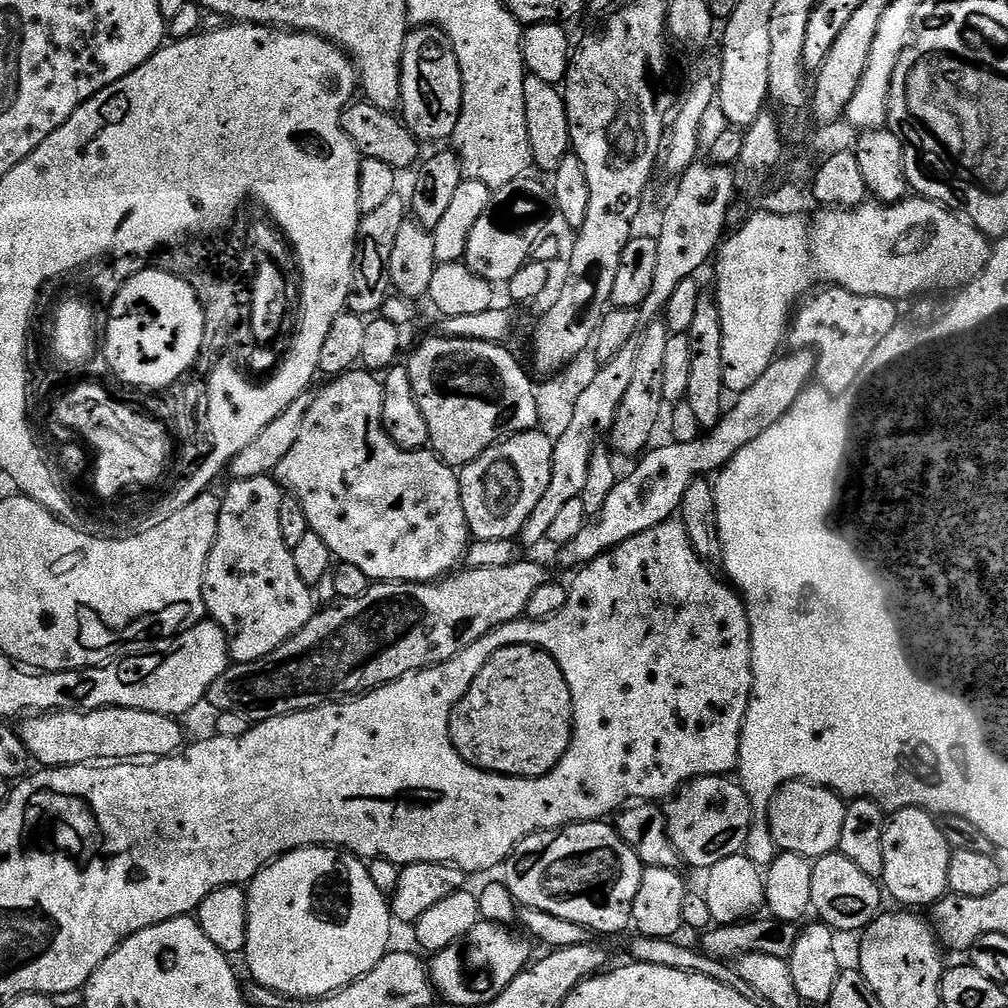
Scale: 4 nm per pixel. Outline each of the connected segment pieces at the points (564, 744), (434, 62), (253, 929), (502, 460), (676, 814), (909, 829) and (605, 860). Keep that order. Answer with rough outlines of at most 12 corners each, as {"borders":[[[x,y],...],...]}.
{"borders":[[[535,644],[499,648],[454,706],[467,764],[553,772],[572,695]],[[442,28],[409,31],[400,63],[404,125],[447,141],[462,70]],[[295,848],[246,888],[251,979],[316,1000],[390,951],[367,863]],[[553,437],[501,439],[459,469],[477,541],[519,537],[552,473]],[[698,776],[667,801],[685,865],[745,851],[752,804],[732,778]],[[901,808],[882,834],[882,884],[912,910],[949,891],[953,849],[933,813]],[[611,823],[521,840],[517,905],[626,931],[644,870]]]}

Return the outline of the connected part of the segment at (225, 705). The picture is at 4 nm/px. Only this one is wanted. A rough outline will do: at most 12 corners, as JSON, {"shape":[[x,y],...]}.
{"shape":[[520,558],[373,583],[210,686],[288,716],[454,658],[521,619]]}

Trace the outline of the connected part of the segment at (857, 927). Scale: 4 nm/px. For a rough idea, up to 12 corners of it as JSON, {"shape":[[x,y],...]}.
{"shape":[[840,851],[813,863],[811,907],[840,934],[881,915],[881,885]]}

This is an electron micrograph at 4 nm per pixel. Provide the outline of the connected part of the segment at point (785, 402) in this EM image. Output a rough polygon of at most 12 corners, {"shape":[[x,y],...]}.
{"shape":[[813,353],[777,355],[716,428],[649,447],[599,514],[563,545],[583,566],[679,513],[782,419]]}

